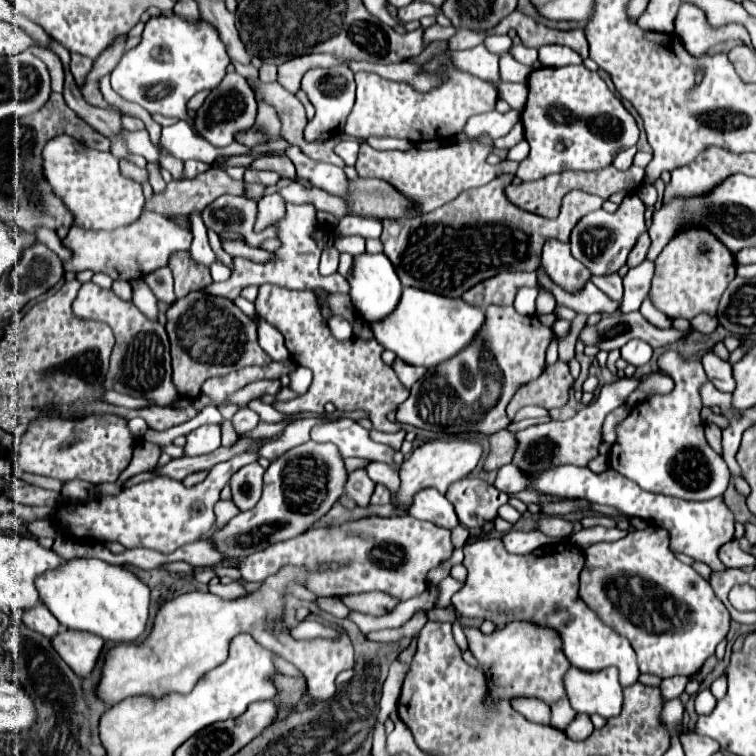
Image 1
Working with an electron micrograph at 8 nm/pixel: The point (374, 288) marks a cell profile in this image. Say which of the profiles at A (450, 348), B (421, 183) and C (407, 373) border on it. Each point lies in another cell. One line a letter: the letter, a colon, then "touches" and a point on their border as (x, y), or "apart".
A: touches (393, 311)
B: apart
C: apart

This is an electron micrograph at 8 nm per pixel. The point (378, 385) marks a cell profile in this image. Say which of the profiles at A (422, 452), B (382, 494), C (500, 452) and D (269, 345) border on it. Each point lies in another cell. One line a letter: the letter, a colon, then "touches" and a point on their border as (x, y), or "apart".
A: apart
B: apart
C: apart
D: touches (278, 331)

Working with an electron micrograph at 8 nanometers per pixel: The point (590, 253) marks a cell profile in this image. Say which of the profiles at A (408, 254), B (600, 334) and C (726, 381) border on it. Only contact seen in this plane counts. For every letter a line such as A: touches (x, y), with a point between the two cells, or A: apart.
A: touches (579, 219)
B: apart
C: apart

